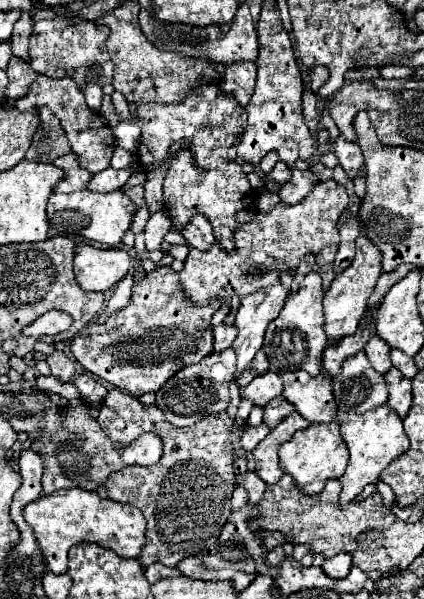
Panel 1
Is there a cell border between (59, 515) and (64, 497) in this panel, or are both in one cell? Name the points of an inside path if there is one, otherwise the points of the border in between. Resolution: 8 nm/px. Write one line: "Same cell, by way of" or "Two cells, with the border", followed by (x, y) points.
Same cell, by way of (64, 506)

